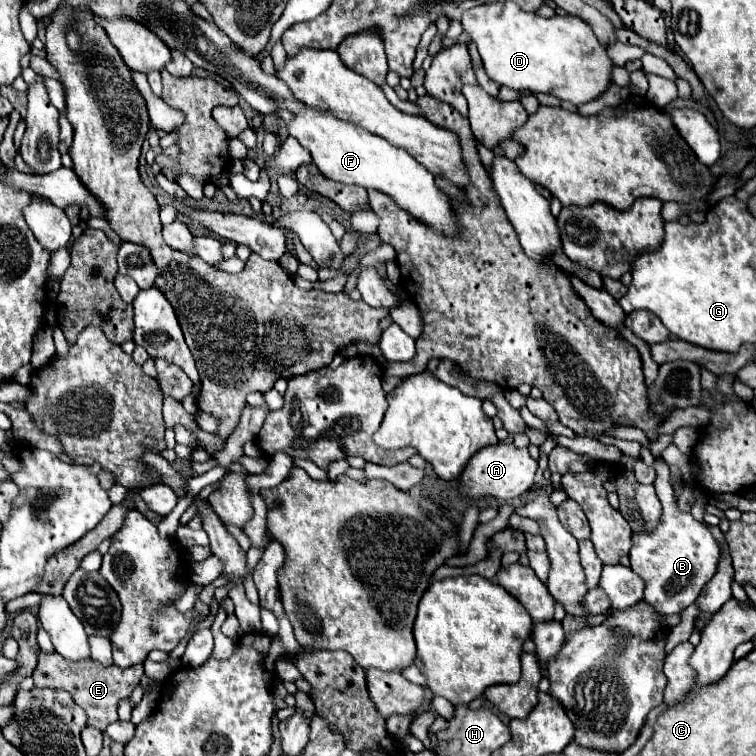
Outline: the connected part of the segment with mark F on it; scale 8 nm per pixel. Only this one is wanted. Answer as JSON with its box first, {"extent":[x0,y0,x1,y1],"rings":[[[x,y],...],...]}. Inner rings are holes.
{"extent":[287,106,459,234],"rings":[[[305,106],[293,120],[287,124],[289,134],[299,140],[303,148],[311,152],[313,164],[327,176],[329,180],[343,184],[357,184],[363,188],[375,188],[395,200],[399,208],[409,212],[419,222],[427,224],[435,232],[441,234],[459,234],[459,222],[449,198],[437,190],[435,176],[423,168],[415,158],[411,158],[401,148],[395,148],[385,138],[375,136],[351,122],[337,120],[329,112],[321,112],[317,108]]]}

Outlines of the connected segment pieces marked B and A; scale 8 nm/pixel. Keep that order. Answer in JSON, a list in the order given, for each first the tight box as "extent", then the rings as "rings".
[{"extent":[629,462,721,614],"rings":[[[655,462],[655,470],[655,490],[663,504],[663,520],[651,534],[633,534],[633,548],[629,552],[629,558],[631,568],[645,582],[645,600],[661,614],[677,614],[683,612],[685,606],[693,604],[703,586],[715,576],[721,554],[707,526],[697,522],[691,514],[677,510],[669,482],[669,466]]]},{"extent":[459,442,537,500],"rings":[[[499,442],[495,446],[481,448],[471,456],[471,460],[465,464],[461,472],[461,488],[459,492],[467,498],[479,500],[479,498],[499,498],[499,500],[511,500],[521,496],[533,486],[533,476],[537,470],[537,462],[529,456],[527,448],[515,448],[513,444]]]}]

